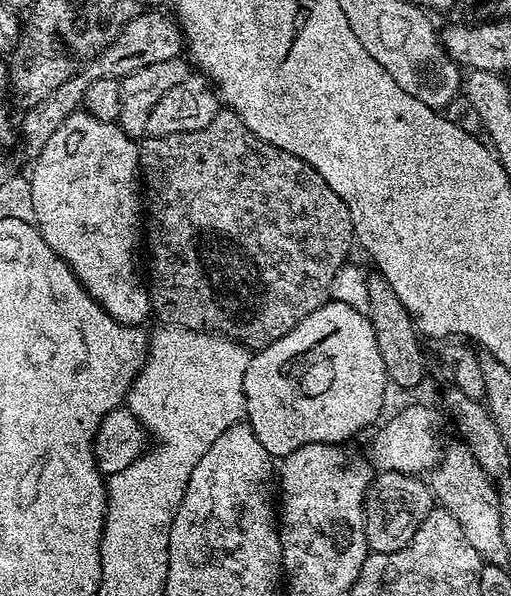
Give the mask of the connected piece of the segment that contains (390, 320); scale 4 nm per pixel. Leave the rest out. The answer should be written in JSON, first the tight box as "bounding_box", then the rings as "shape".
{"bounding_box":[366,274,423,388],"shape":[[[371,274],[367,277],[369,306],[366,317],[371,321],[373,334],[377,338],[377,350],[381,350],[381,362],[385,362],[388,381],[399,388],[415,388],[423,380],[423,348],[419,345],[420,333],[415,331],[409,310],[401,306],[401,298],[393,294],[393,286],[383,276]]]}

